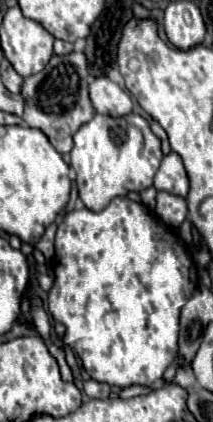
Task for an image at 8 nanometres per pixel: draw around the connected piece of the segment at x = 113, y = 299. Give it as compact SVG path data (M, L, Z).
M115 197L103 211L93 213L89 209L79 209L67 213L61 223L57 225L57 237L55 237L55 261L53 261L53 273L55 273L55 285L49 291L49 313L55 321L61 321L67 327L67 333L63 341L77 351L77 355L83 361L83 369L91 375L91 379L99 383L107 383L111 387L131 387L131 385L141 385L141 387L153 387L165 373L165 369L173 363L177 355L177 333L179 333L179 311L181 307L189 301L197 287L197 269L195 263L191 261L189 253L179 245L175 235L155 217L149 215L149 211L141 205L135 203L127 197Z

